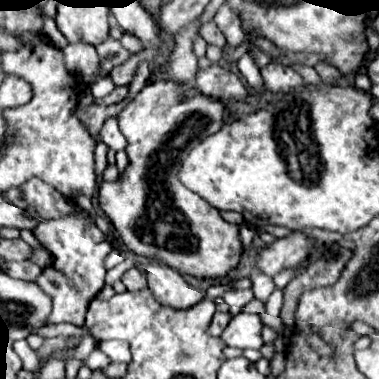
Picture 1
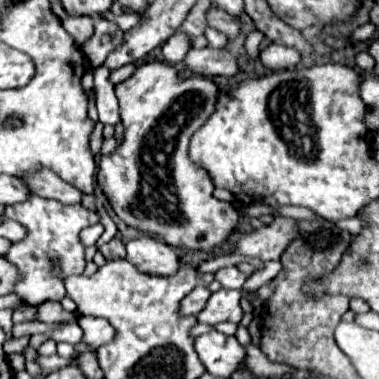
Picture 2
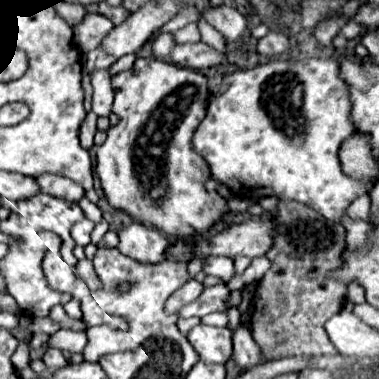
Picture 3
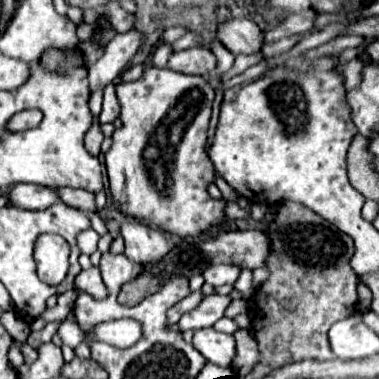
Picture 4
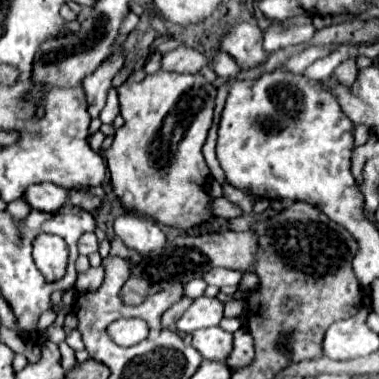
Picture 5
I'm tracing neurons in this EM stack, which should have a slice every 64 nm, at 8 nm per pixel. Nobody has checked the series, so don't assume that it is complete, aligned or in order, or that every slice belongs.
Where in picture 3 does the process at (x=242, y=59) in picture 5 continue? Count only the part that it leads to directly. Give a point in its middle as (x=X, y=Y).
(x=226, y=20)

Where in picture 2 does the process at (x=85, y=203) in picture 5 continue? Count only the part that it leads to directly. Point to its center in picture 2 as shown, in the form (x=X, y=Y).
(x=46, y=185)

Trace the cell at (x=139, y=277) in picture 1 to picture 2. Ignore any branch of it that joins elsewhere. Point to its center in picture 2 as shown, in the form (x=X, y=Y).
(x=115, y=250)

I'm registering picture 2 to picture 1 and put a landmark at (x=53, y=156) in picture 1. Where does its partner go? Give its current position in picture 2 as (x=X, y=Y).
(x=52, y=134)

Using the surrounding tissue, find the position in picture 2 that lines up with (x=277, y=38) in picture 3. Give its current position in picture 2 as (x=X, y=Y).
(x=283, y=45)

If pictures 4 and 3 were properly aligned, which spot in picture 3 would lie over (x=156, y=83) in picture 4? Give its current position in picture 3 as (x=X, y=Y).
(x=150, y=76)

